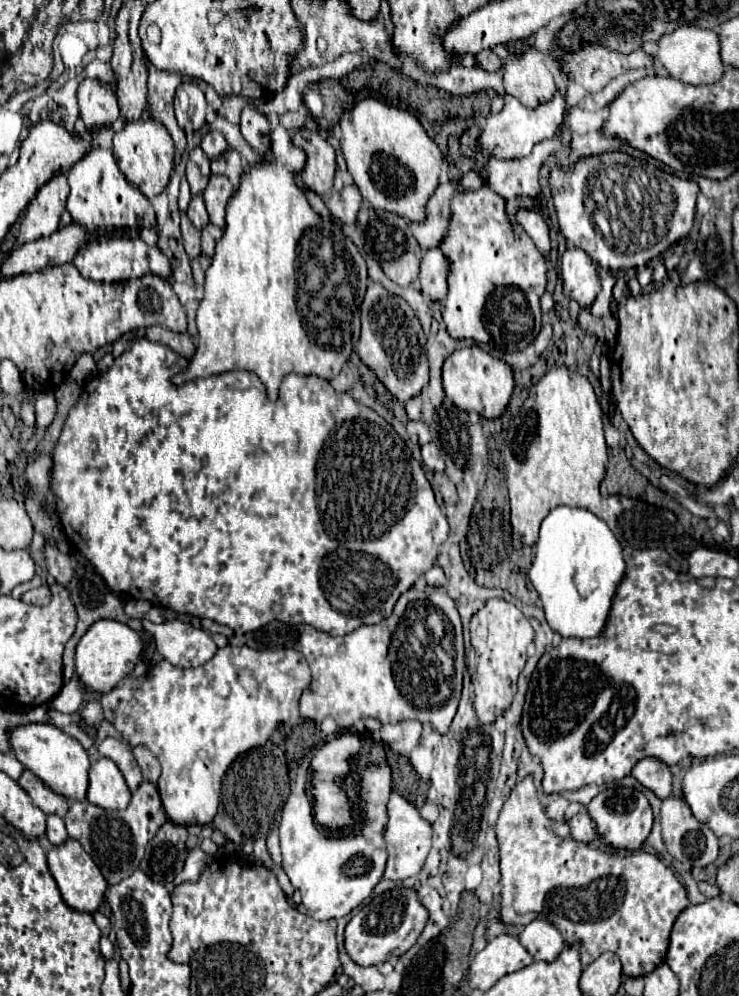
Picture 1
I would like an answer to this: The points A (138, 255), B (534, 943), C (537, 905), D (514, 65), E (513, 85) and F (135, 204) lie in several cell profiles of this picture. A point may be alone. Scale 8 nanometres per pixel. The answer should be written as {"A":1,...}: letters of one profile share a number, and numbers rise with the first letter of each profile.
{"A":1,"B":2,"C":3,"D":4,"E":4,"F":5}

